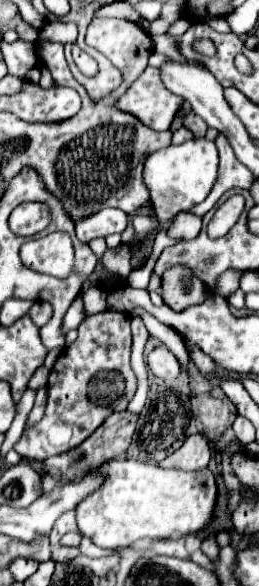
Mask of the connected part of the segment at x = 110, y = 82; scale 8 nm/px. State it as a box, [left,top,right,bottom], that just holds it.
[74,60,122,102]

